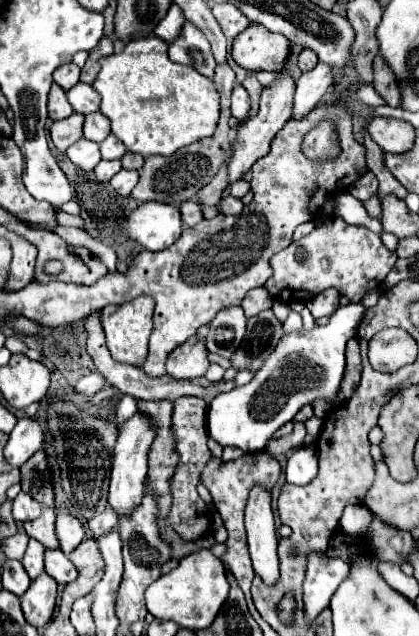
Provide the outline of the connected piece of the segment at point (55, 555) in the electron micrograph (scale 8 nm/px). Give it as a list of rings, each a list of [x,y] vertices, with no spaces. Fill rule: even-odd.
[[[47,549],[45,551],[45,573],[61,585],[67,585],[77,579],[75,565],[69,561],[69,557],[61,549]]]

